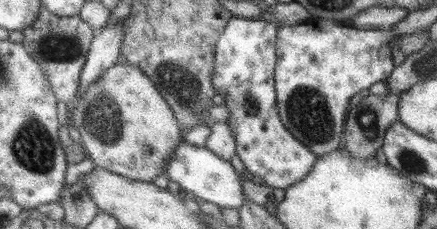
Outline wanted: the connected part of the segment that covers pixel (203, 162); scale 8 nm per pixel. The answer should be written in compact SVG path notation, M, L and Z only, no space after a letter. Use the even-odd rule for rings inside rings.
M182 140L170 158L167 158L163 173L168 174L169 180L176 182L188 195L217 204L221 208L238 208L245 199L241 189L242 178L245 174L236 173L229 161L218 158L205 146L194 146Z

